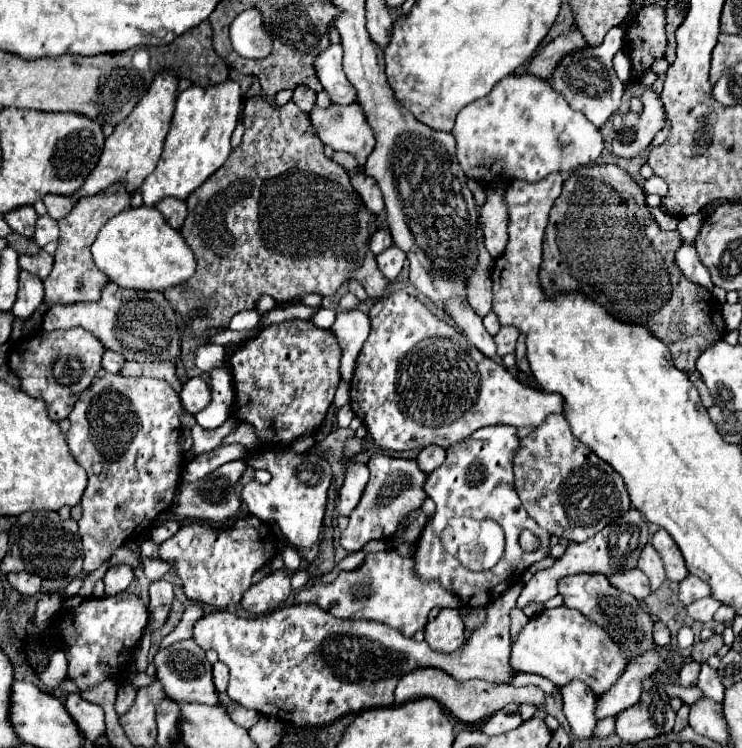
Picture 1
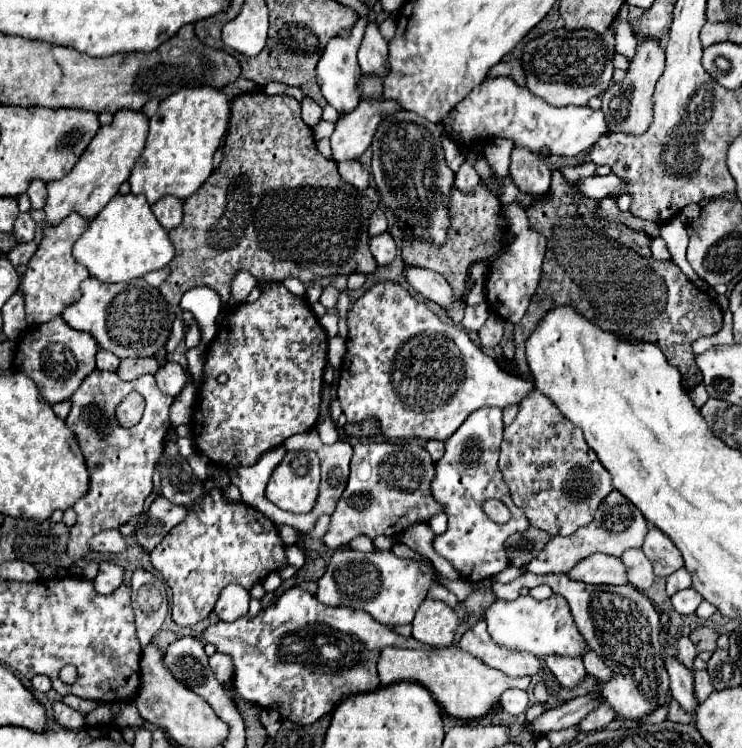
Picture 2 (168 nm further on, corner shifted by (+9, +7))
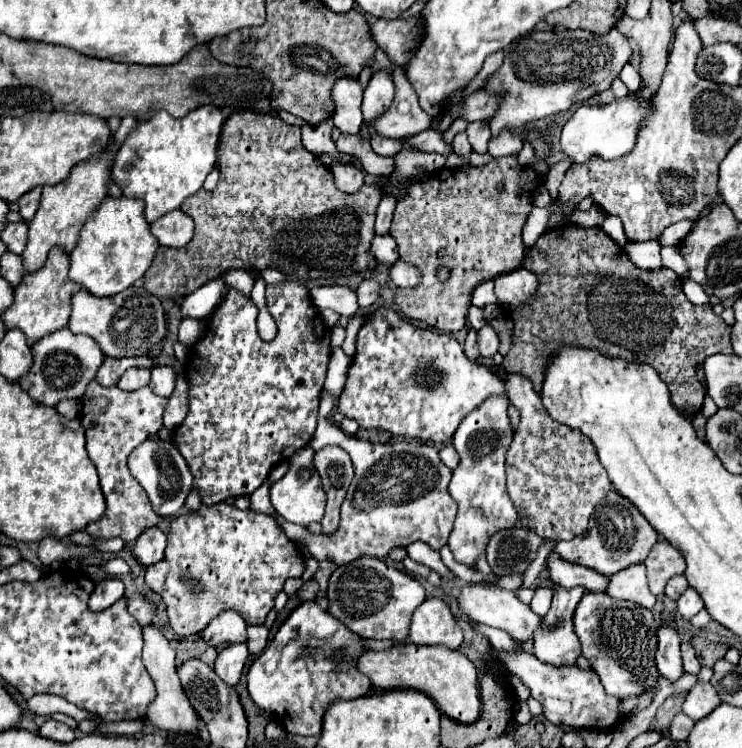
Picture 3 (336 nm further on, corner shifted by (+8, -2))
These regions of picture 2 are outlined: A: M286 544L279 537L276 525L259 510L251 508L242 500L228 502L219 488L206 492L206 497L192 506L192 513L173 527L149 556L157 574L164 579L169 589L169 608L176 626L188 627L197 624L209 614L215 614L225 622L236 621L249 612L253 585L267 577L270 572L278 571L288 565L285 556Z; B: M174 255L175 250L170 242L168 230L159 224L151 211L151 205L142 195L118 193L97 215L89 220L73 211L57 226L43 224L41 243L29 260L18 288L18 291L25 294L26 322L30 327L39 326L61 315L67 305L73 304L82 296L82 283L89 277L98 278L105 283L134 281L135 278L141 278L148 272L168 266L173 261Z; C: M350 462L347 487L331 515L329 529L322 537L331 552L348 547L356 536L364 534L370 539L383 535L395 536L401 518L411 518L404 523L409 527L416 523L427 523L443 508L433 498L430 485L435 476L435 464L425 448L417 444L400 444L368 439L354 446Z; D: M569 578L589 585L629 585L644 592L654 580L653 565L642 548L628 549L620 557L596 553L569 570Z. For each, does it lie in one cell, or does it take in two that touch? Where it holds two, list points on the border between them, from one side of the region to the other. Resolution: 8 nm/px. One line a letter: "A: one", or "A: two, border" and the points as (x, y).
A: two, border (249, 589), (234, 582), (229, 583), (218, 595), (213, 607), (213, 613)
B: two, border (91, 219), (72, 245), (72, 255), (91, 276)
C: one
D: two, border (620, 557), (624, 563), (628, 582)

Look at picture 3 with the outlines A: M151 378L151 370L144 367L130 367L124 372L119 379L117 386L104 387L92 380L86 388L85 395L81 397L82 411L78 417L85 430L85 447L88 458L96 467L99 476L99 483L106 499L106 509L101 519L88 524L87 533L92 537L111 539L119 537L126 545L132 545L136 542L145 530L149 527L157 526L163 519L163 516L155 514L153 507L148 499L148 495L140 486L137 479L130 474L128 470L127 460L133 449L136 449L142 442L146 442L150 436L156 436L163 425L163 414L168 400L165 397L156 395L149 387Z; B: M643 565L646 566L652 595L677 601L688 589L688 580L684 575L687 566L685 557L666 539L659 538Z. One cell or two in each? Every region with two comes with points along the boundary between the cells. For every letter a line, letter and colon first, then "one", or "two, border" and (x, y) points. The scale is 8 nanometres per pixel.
A: two, border (116, 386), (127, 391), (148, 386)
B: two, border (683, 574), (674, 575), (665, 583), (663, 596)

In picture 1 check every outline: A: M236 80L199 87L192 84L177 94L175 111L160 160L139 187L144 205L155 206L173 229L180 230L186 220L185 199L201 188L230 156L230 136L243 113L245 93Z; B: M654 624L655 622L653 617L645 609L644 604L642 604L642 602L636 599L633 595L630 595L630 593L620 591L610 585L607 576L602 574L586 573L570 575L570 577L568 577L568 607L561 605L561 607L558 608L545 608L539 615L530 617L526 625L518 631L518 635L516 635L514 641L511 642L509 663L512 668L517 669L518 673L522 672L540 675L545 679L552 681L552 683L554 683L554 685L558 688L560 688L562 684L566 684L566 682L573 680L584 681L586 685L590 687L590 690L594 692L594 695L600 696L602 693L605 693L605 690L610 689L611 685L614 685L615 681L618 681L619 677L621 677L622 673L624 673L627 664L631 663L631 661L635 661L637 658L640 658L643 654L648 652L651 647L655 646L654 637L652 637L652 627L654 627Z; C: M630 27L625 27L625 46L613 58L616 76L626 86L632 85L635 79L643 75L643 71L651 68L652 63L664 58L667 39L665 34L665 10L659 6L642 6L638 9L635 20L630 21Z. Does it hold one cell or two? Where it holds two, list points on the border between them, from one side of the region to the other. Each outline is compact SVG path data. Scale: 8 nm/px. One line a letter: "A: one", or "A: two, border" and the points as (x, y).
A: two, border (184, 200), (169, 196), (154, 205)
B: two, border (567, 607), (575, 608), (587, 620), (597, 624), (618, 645), (627, 663)
C: two, border (624, 49), (631, 61), (632, 74), (635, 78)

